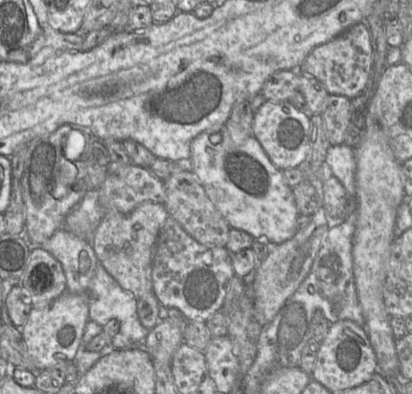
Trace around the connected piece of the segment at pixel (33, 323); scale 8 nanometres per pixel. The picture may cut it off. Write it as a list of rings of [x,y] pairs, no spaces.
[[[65,291],[51,302],[35,304],[21,328],[21,334],[36,370],[49,369],[60,362],[73,362],[89,320],[88,294]]]

